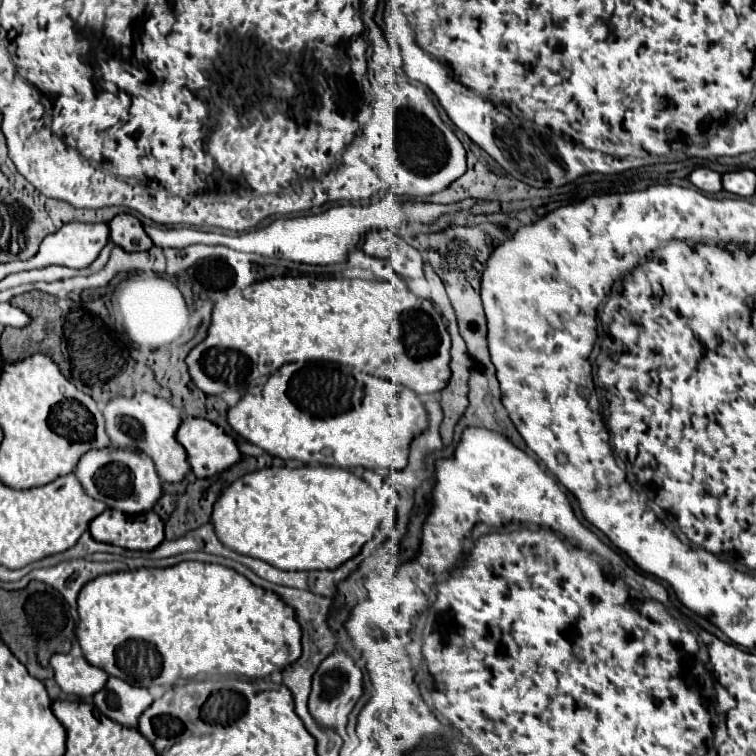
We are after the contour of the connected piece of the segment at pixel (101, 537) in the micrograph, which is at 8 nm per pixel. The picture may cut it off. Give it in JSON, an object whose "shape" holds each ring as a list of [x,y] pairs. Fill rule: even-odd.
{"shape":[[[105,509],[91,521],[89,531],[95,541],[137,551],[151,551],[163,541],[163,521],[153,511],[127,515],[115,509]]]}

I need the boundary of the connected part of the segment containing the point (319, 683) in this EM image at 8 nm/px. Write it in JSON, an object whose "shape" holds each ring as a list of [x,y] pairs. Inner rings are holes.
{"shape":[[[335,651],[331,653],[315,671],[313,675],[313,687],[311,687],[311,695],[309,695],[309,711],[313,715],[313,719],[327,729],[333,729],[335,733],[343,735],[345,725],[347,725],[347,717],[353,709],[353,705],[357,703],[357,699],[363,693],[363,681],[361,681],[361,671],[353,665],[353,659],[349,655],[345,655],[343,651]]]}

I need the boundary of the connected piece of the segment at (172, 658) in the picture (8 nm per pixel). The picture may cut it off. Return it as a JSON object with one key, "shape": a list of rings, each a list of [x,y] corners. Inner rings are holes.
{"shape":[[[183,561],[183,563],[177,563],[173,567],[165,567],[165,569],[141,567],[141,569],[133,569],[133,571],[117,571],[117,573],[99,575],[99,579],[91,579],[91,583],[83,585],[83,591],[77,597],[77,613],[79,613],[79,623],[77,623],[77,629],[75,629],[75,637],[81,645],[83,657],[91,665],[95,665],[95,667],[107,671],[109,675],[119,677],[119,679],[123,679],[123,681],[127,681],[129,685],[135,685],[135,687],[173,685],[179,677],[185,679],[183,683],[189,683],[190,680],[207,681],[207,679],[219,681],[219,679],[225,679],[225,677],[254,681],[271,675],[273,671],[285,669],[287,665],[297,661],[299,655],[301,655],[301,629],[299,629],[299,623],[295,621],[293,609],[289,605],[283,605],[281,599],[273,591],[265,591],[265,589],[253,585],[247,577],[239,575],[237,571],[223,567],[223,565],[213,565],[213,563]]]}

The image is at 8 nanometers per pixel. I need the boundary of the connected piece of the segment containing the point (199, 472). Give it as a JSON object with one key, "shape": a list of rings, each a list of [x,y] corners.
{"shape":[[[185,417],[177,429],[177,441],[187,451],[195,477],[213,477],[241,459],[233,437],[207,419]]]}

